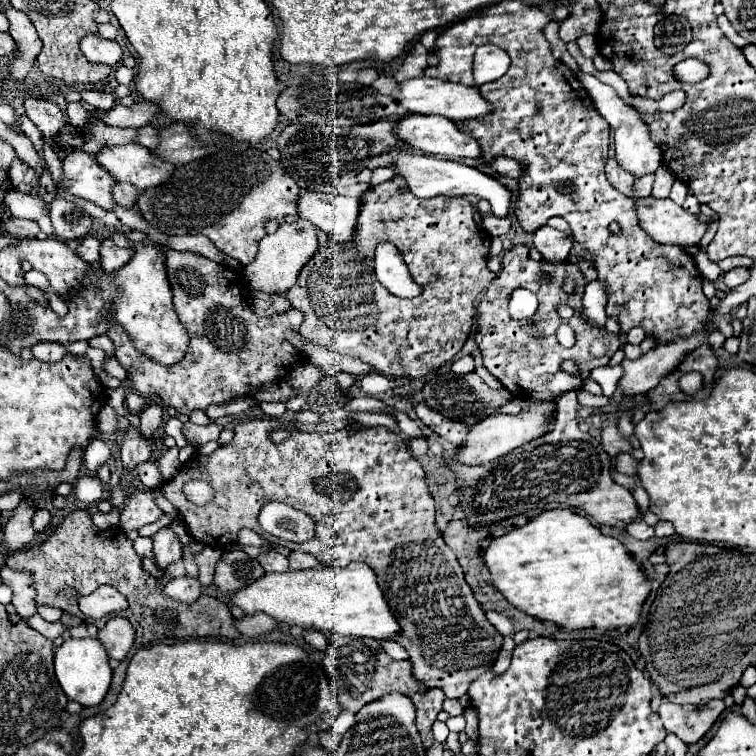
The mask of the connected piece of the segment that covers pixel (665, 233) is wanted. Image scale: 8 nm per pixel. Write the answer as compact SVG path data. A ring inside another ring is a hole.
M653 196L637 200L637 216L641 228L657 244L677 244L677 246L697 246L707 224L701 224L695 214L689 214L677 206L671 198L657 200Z

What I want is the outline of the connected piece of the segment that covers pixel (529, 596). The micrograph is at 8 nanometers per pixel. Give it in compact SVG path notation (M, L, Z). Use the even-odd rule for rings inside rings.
M547 510L513 532L491 538L483 562L493 586L525 614L567 630L633 628L651 592L651 582L617 540L603 536L573 510Z

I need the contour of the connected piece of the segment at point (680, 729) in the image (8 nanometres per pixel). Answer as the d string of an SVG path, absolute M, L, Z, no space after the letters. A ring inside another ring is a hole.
M663 700L659 716L663 714L663 724L669 734L675 734L687 744L695 744L711 730L711 726L717 722L723 710L725 710L723 700L711 700L707 706L701 708L679 706L669 700Z

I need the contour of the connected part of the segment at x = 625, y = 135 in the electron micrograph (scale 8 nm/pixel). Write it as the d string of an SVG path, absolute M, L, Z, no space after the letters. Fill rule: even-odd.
M617 94L605 96L605 108L601 110L603 118L611 124L613 136L615 136L615 158L621 168L625 168L635 178L641 178L645 174L653 174L661 166L661 152L657 150L657 144L651 140L647 124L639 118L639 112L627 106Z

